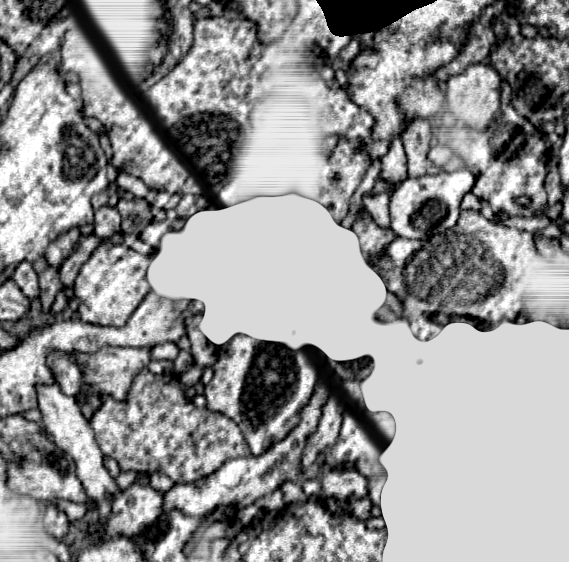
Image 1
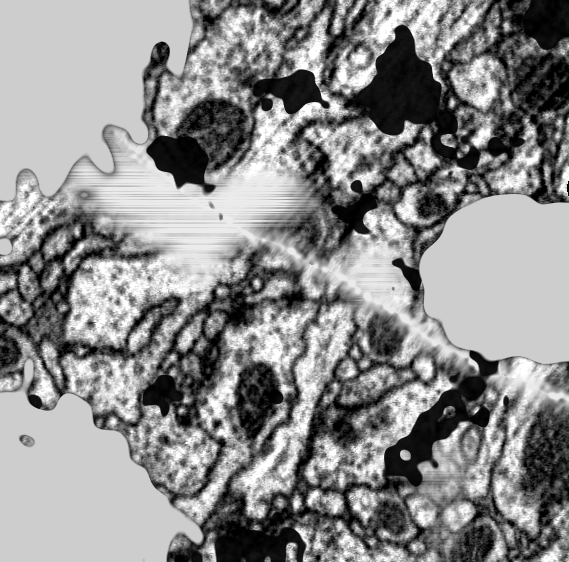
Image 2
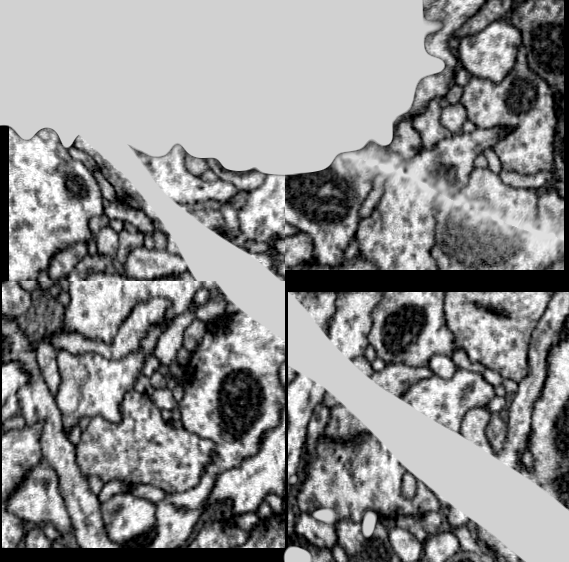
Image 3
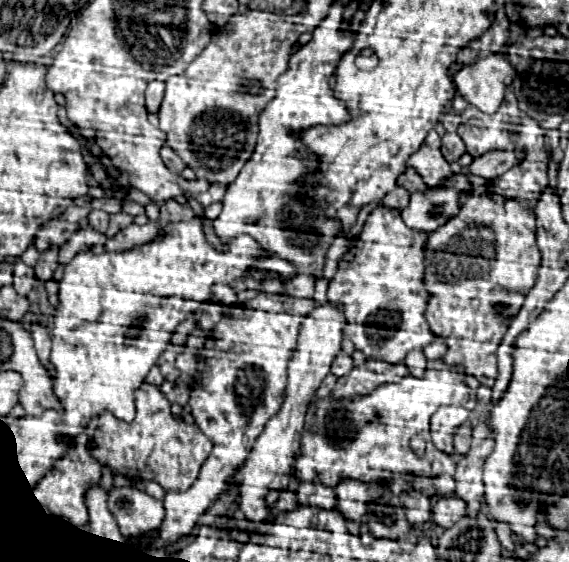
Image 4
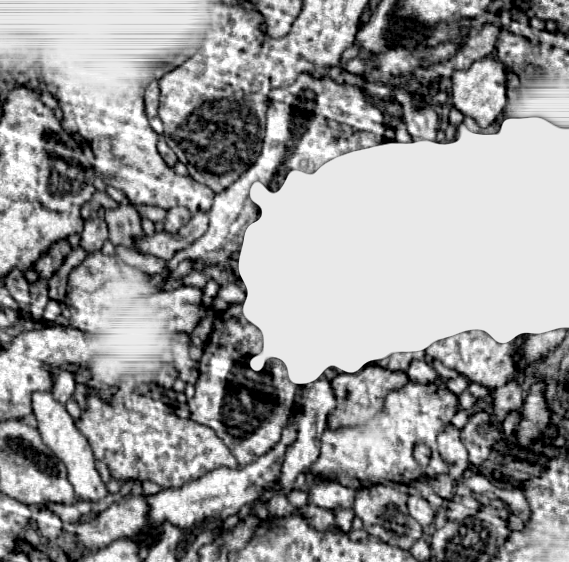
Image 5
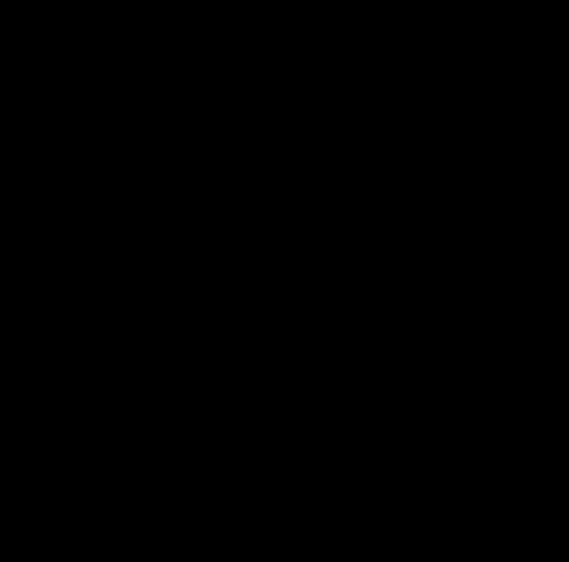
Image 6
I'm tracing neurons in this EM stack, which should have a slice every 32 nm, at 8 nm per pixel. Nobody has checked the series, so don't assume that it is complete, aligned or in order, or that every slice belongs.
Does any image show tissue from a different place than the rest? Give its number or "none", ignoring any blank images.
none

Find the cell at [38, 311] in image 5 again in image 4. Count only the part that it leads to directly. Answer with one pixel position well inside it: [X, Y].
[47, 265]

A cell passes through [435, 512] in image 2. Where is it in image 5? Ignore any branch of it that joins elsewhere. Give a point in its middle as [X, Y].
[420, 508]

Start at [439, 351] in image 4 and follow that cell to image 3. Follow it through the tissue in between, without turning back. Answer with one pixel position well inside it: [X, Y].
[460, 358]

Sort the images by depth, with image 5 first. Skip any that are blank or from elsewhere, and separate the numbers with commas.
5, 1, 3, 2, 4

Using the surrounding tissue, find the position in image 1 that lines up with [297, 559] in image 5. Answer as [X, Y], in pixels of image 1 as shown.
[310, 550]

